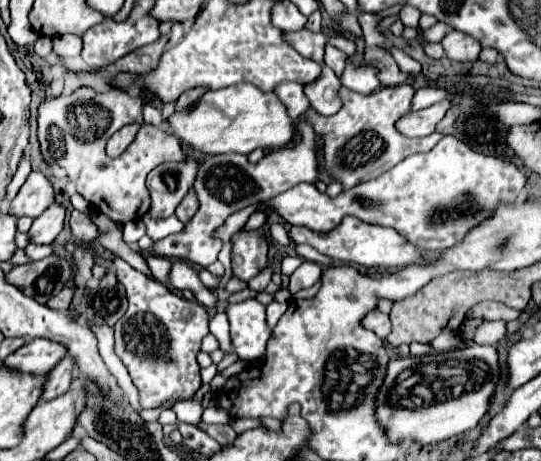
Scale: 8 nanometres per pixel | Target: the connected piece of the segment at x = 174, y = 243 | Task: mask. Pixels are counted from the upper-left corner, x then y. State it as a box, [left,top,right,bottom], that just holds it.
[153,115,319,267]

